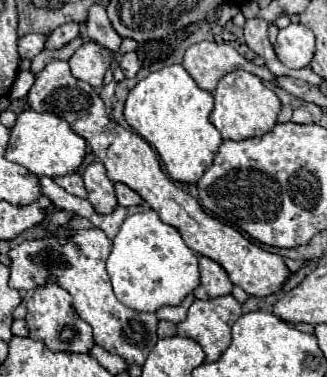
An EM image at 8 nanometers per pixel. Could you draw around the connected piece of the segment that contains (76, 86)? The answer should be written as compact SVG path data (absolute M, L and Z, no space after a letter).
M54 60L40 74L36 74L36 82L28 92L28 102L30 108L36 112L52 112L64 118L76 134L88 140L92 152L106 166L106 174L112 182L122 182L138 192L160 214L162 222L168 222L170 226L176 226L176 230L180 230L180 236L190 250L218 262L236 286L244 288L250 296L270 296L284 286L284 280L288 278L288 268L282 256L260 248L232 226L208 216L200 208L196 198L176 186L168 178L168 174L162 172L158 154L144 138L108 118L102 98L90 84L72 76L66 60Z

